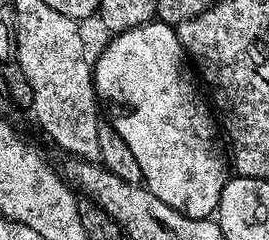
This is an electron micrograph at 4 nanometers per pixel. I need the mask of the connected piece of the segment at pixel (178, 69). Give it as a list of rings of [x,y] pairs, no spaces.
[[[153,21],[113,34],[109,39],[112,40],[105,45],[104,52],[94,59],[92,77],[96,98],[105,108],[108,106],[107,118],[113,129],[119,133],[122,141],[126,141],[126,145],[130,145],[130,153],[134,153],[134,161],[138,161],[138,169],[142,169],[143,186],[152,191],[154,197],[166,201],[166,205],[182,212],[186,217],[207,219],[215,216],[222,189],[230,178],[230,167],[218,134],[217,116],[206,102],[205,96],[196,92],[196,87],[184,68],[186,56],[180,38],[176,35],[176,27],[163,21]]]

